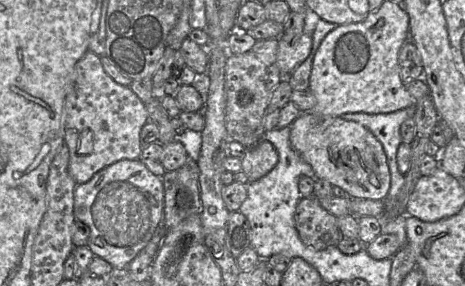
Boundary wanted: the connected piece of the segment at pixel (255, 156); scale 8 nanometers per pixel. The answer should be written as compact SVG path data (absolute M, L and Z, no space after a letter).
M260 140L254 147L247 149L242 159L242 172L248 182L254 182L268 174L278 162L275 147L266 140Z

